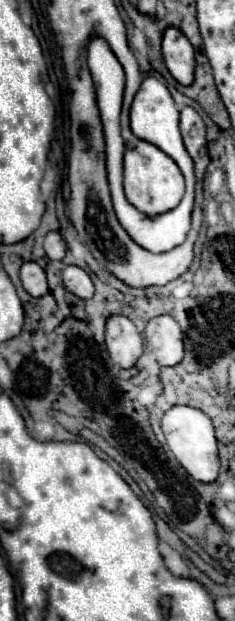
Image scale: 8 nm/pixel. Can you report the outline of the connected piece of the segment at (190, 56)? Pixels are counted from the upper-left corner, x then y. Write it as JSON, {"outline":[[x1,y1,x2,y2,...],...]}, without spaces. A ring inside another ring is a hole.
{"outline":[[169,27,163,37,163,59,169,69,169,73,181,83,181,85,191,85,195,79,195,49,179,33,179,29]]}

